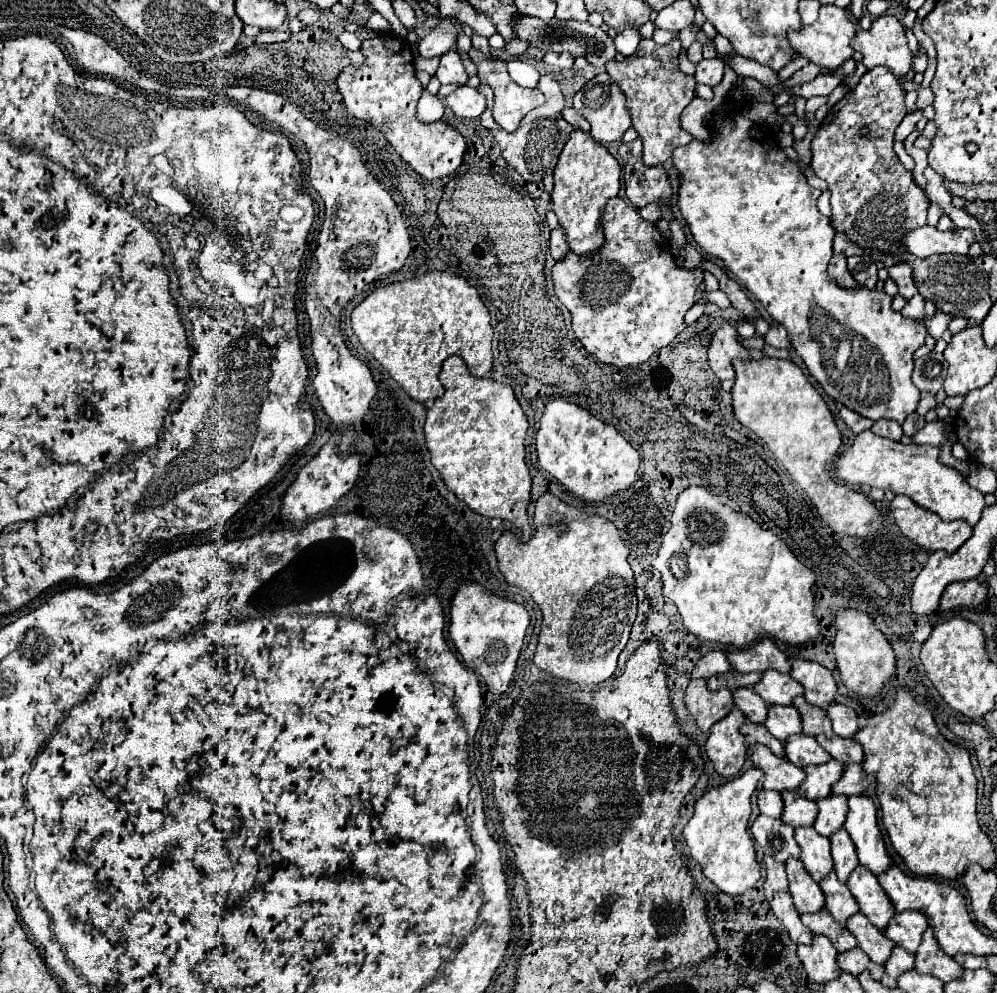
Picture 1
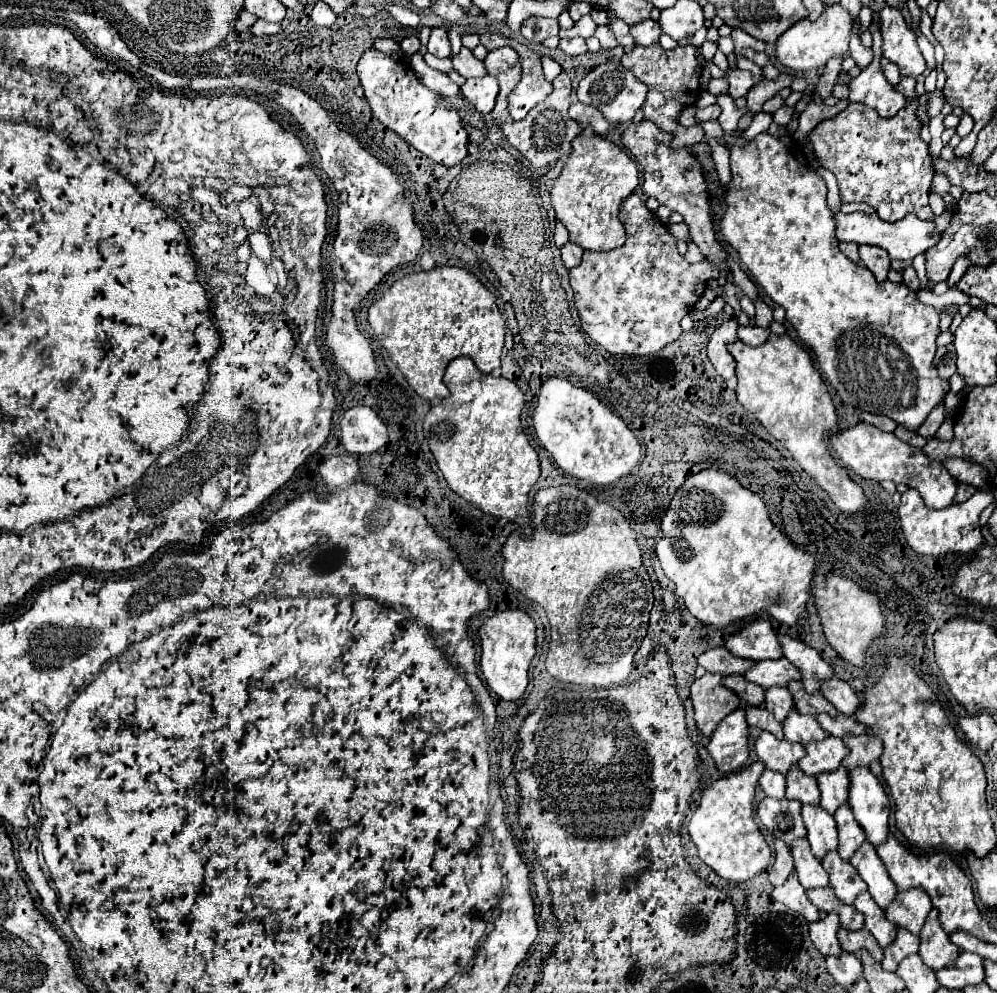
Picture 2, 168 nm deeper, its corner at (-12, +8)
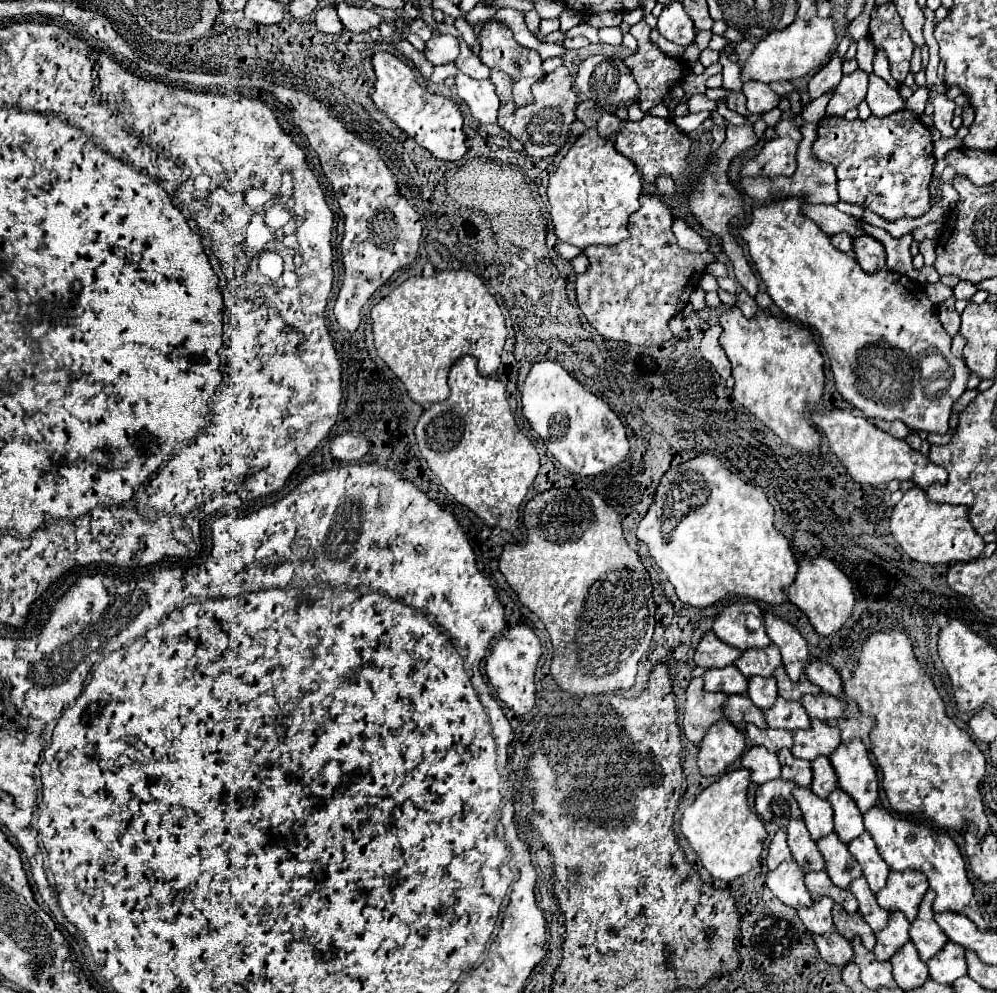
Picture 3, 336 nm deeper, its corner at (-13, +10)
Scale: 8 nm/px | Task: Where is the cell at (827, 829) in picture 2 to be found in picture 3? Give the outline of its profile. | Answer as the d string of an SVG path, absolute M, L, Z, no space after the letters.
M794 787L792 791L794 799L800 805L802 811L802 819L812 835L814 841L818 841L824 835L830 835L834 831L834 821L832 821L832 809L830 809L830 801L820 799L818 795L814 795L810 789L806 787Z

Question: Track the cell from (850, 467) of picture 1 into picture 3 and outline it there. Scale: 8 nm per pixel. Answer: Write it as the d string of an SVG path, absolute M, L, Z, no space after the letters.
M832 409L828 413L812 413L814 425L822 431L826 437L830 451L842 461L848 475L862 485L880 485L888 483L892 479L898 481L914 481L918 487L926 489L932 483L940 481L946 483L946 469L940 465L928 463L930 459L918 451L914 451L906 441L892 437L890 433L878 429L874 423L870 423L864 417L854 417L852 411L844 409Z

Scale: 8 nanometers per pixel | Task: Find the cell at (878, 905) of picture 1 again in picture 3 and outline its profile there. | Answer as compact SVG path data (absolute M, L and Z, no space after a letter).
M864 831L860 837L856 837L854 841L848 843L848 851L858 859L864 877L868 879L870 889L876 893L878 889L882 889L882 885L886 885L886 877L890 873L888 865L882 861L872 837L868 831Z

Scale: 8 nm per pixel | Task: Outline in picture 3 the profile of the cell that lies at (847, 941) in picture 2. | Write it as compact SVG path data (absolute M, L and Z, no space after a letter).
M840 905L832 907L832 917L834 917L834 925L840 931L842 937L846 937L848 941L854 939L854 935L860 935L862 945L872 951L874 949L874 931L870 929L870 925L864 921L864 917L860 913L846 913Z

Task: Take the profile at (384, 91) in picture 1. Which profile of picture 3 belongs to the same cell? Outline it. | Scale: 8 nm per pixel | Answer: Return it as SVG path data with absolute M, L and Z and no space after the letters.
M374 53L372 63L376 71L376 91L372 95L376 107L386 113L402 131L406 131L418 145L428 149L434 157L444 161L458 161L468 151L466 135L462 131L462 113L458 105L448 97L434 95L420 87L416 71L390 53Z

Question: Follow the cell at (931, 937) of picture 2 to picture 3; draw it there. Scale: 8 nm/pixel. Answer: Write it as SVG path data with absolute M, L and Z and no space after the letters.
M928 889L926 897L920 903L918 915L910 923L910 931L908 931L910 941L916 945L922 961L928 961L930 957L934 957L934 953L938 953L938 949L942 949L942 945L946 945L948 941L946 933L942 933L942 929L938 929L938 923L934 921L932 901L934 901L934 891Z

